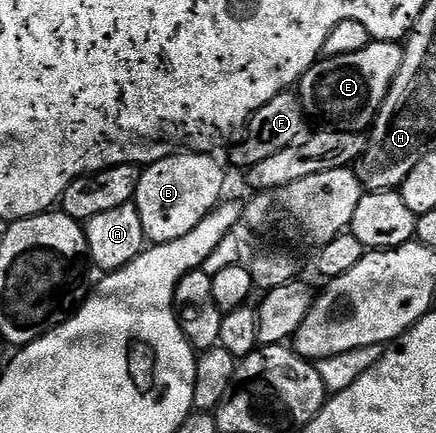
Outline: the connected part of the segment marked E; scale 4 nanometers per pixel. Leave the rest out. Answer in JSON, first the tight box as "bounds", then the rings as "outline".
{"bounds":[296,40,403,133],"outline":[[[371,40],[364,51],[354,51],[352,55],[323,56],[296,86],[302,104],[315,118],[323,117],[329,128],[349,133],[369,130],[400,71],[403,52],[397,41]]]}

